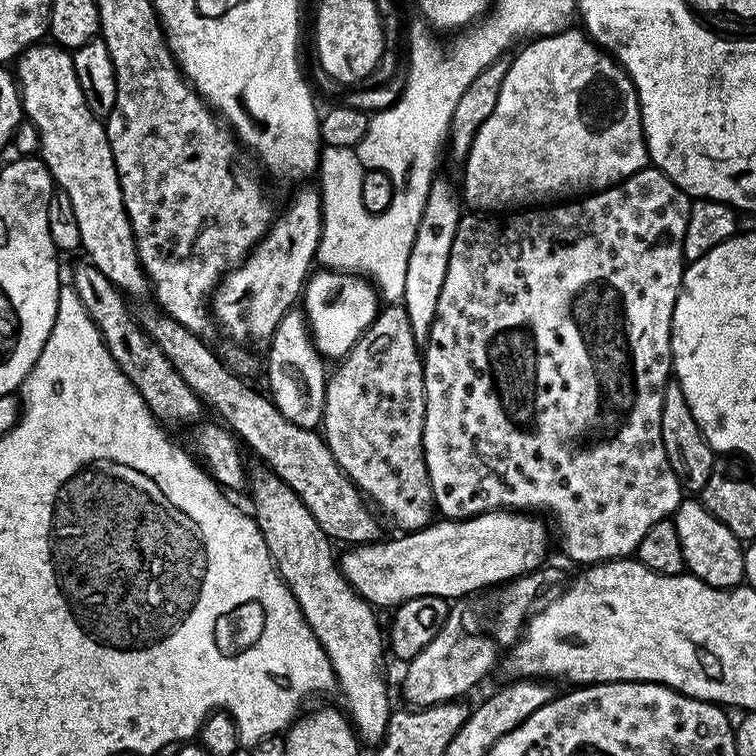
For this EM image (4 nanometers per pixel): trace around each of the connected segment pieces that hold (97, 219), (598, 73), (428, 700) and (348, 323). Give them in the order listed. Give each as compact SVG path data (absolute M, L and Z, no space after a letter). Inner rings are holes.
M37 42L16 57L14 75L20 89L23 115L34 126L38 126L39 159L48 167L55 187L68 195L74 205L74 215L78 217L80 248L88 251L87 259L90 263L98 270L102 270L102 274L106 274L108 281L120 289L125 297L144 295L147 297L150 292L150 281L138 258L136 239L132 233L130 218L126 214L122 186L118 182L118 170L114 166L114 154L110 150L108 130L105 121L88 109L88 103L82 94L82 86L78 86L78 74L74 74L72 52L52 42Z
M569 30L553 36L542 36L525 43L516 54L516 57L511 57L506 70L506 78L502 82L502 91L498 93L498 106L494 106L494 114L490 114L490 118L486 118L486 122L482 122L482 126L478 126L478 134L474 134L474 142L470 146L468 156L462 165L462 171L464 171L462 200L467 207L468 204L472 207L469 209L480 214L496 214L501 211L499 208L509 207L508 209L511 209L513 206L523 205L520 204L523 200L532 200L528 202L564 202L569 198L583 197L593 190L610 188L612 185L625 180L627 176L633 176L635 172L640 172L643 168L649 167L648 147L644 141L638 94L634 82L629 78L626 69L617 64L605 49L594 43L588 37L587 32Z
M456 610L449 611L438 634L413 660L408 661L403 699L413 708L429 708L435 704L459 701L496 664L498 645L491 635L476 632L472 624L464 624Z
M316 270L309 275L302 293L302 307L306 327L316 351L325 358L343 358L348 355L358 335L356 320L352 315L359 308L377 307L378 293L371 283L354 274ZM329 300L329 304L328 304ZM376 304L376 305L375 305Z

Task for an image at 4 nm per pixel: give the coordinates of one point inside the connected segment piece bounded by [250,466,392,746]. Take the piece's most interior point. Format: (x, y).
(345, 624)

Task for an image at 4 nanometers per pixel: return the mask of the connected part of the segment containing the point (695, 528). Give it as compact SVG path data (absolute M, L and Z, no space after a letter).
M684 498L676 508L674 519L678 542L682 542L684 567L691 575L715 588L735 588L743 581L742 541L730 534L730 530L726 530L726 526L722 526L722 522L718 522L718 518L714 518L714 514L710 514L699 499Z

